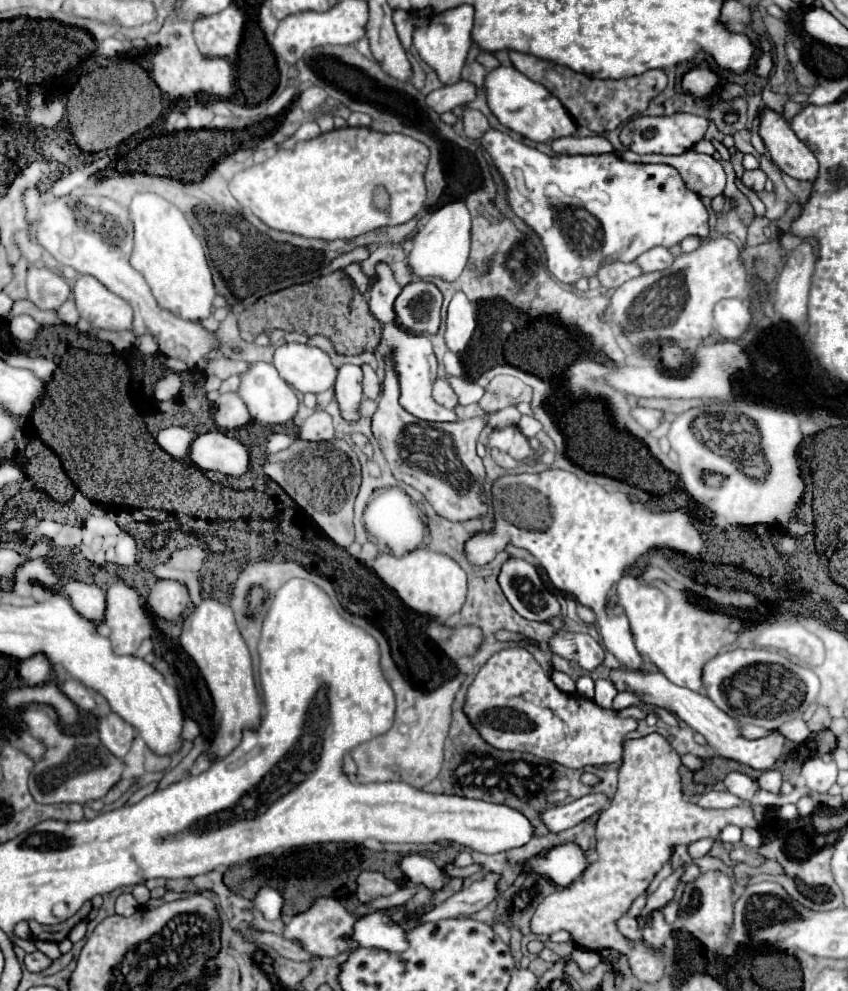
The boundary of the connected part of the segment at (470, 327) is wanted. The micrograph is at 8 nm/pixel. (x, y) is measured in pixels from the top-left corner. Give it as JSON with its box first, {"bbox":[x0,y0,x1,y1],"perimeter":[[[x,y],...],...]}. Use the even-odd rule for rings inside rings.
{"bbox":[439,292,477,352],"perimeter":[[[457,292],[448,304],[448,308],[441,313],[441,325],[439,330],[445,330],[447,317],[447,332],[445,340],[449,350],[453,352],[463,352],[465,346],[469,344],[473,330],[477,328],[477,302],[471,302],[463,292]]]}

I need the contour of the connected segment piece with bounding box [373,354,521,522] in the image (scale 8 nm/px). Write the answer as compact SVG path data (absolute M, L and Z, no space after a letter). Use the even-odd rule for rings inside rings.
M389 354L385 356L385 380L383 392L379 400L379 408L373 416L373 436L379 442L379 448L387 462L399 468L403 474L413 476L419 480L425 490L423 496L433 506L433 510L449 520L463 522L469 518L485 516L489 506L481 500L483 490L481 484L485 480L485 466L483 460L477 456L477 440L485 426L489 428L505 428L515 426L521 414L515 406L503 408L501 412L489 412L471 420L457 420L457 422L425 422L413 418L401 404L399 404L399 382L397 370L393 370L393 362L389 362Z

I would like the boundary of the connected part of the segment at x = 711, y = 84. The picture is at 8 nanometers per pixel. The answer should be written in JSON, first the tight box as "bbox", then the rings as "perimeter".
{"bbox":[681,62,721,102],"perimeter":[[[701,62],[699,66],[685,72],[681,84],[683,84],[685,92],[693,94],[701,102],[707,102],[715,94],[719,80],[721,80],[719,72],[713,70],[713,66],[709,62]]]}

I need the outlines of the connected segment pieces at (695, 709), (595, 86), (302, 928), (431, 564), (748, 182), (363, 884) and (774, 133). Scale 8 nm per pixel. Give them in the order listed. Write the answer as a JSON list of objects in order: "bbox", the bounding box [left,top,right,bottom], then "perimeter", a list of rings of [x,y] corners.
[{"bbox":[611,670,785,770],"perimeter":[[[613,670],[611,674],[611,682],[617,686],[617,690],[627,690],[637,694],[639,698],[643,698],[645,702],[651,702],[655,706],[661,706],[665,710],[675,712],[683,722],[687,722],[693,730],[701,732],[707,740],[707,744],[717,752],[717,756],[721,758],[731,758],[737,760],[745,766],[757,768],[757,770],[769,770],[777,758],[781,756],[783,750],[783,742],[785,736],[781,732],[771,732],[769,736],[763,738],[745,738],[741,734],[741,724],[733,722],[733,718],[729,718],[723,710],[717,710],[717,706],[713,706],[713,702],[709,702],[707,696],[693,692],[693,690],[685,690],[681,686],[673,686],[673,682],[669,682],[661,672],[621,672],[621,670]]]},{"bbox":[509,52,667,134],"perimeter":[[[509,52],[509,56],[513,60],[513,66],[521,74],[531,78],[533,82],[543,84],[551,94],[555,94],[561,100],[561,104],[573,116],[577,126],[587,126],[589,130],[597,134],[615,130],[619,124],[627,122],[629,118],[643,114],[649,102],[659,92],[663,92],[663,88],[667,86],[667,74],[663,70],[647,70],[645,74],[621,78],[621,80],[597,80],[597,78],[589,78],[585,74],[573,72],[567,66],[559,66],[559,64],[553,64],[549,60],[541,60],[529,54]]]},{"bbox":[283,898,361,958],"perimeter":[[[319,898],[319,900],[315,900],[315,904],[307,912],[287,920],[283,936],[287,940],[299,942],[301,948],[313,956],[321,956],[321,958],[337,956],[345,950],[353,950],[353,938],[351,936],[353,936],[353,922],[357,922],[357,918],[361,918],[361,916],[347,912],[339,900]]]},{"bbox":[373,548,467,624],"perimeter":[[[417,548],[401,558],[395,558],[385,552],[377,556],[373,570],[391,590],[399,594],[405,606],[419,614],[435,618],[439,624],[447,624],[447,620],[453,614],[457,614],[465,602],[467,594],[465,572],[455,560],[451,560],[445,554],[437,554],[427,548]]]},{"bbox":[741,170,767,192],"perimeter":[[[745,170],[743,178],[741,178],[741,182],[743,182],[747,188],[755,190],[755,192],[761,192],[761,190],[765,188],[765,180],[767,180],[767,176],[765,176],[763,170]]]},{"bbox":[357,872,397,904],"perimeter":[[[361,872],[357,878],[357,896],[363,904],[397,892],[397,884],[387,880],[383,872]]]},{"bbox":[759,110,817,182],"perimeter":[[[773,110],[759,112],[759,136],[771,154],[771,160],[789,176],[813,182],[817,176],[815,154],[793,134],[789,124]]]}]

